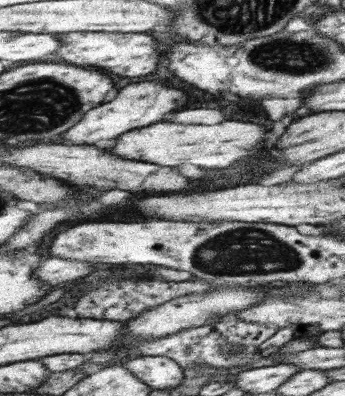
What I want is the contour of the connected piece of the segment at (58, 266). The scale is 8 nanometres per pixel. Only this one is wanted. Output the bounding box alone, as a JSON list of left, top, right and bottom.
[36,257,98,286]

